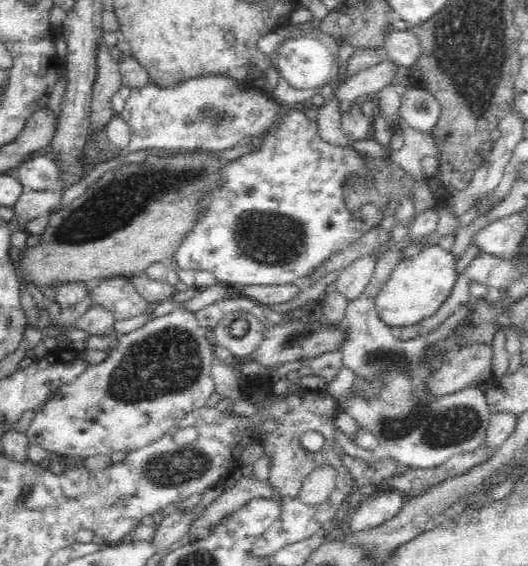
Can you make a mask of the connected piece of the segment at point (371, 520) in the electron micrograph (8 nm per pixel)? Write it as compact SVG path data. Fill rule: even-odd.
M395 489L373 493L370 497L354 500L356 513L351 521L349 531L375 527L393 520L404 507L404 493Z

